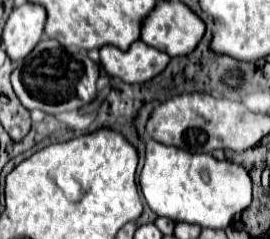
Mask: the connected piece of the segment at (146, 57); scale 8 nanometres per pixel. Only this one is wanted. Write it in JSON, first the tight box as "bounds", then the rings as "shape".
{"bounds":[100,41,170,83],"shape":[[[134,41],[128,51],[104,45],[100,49],[100,63],[108,75],[118,77],[124,83],[146,83],[166,69],[170,55],[142,41]]]}

